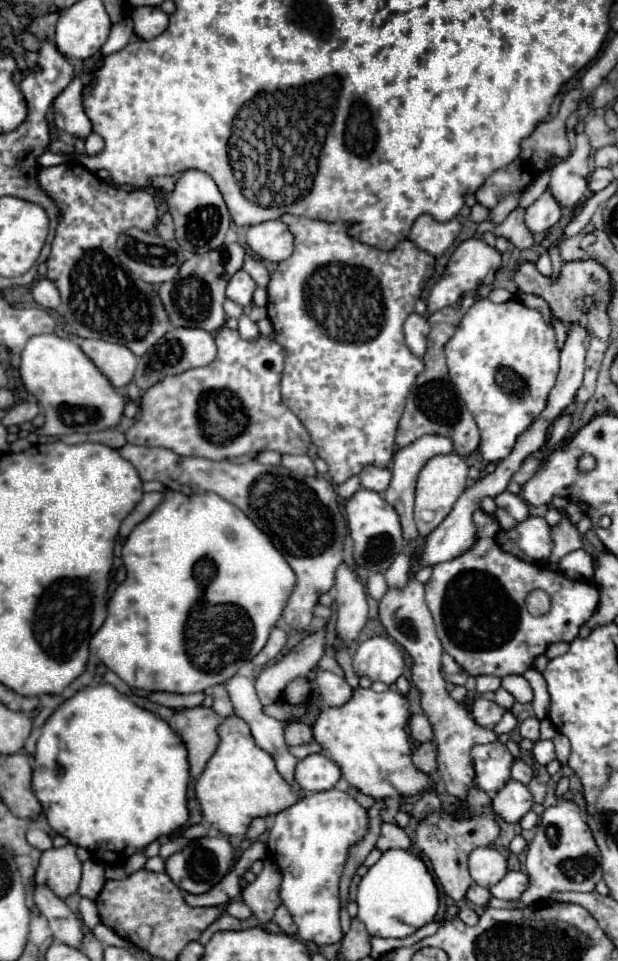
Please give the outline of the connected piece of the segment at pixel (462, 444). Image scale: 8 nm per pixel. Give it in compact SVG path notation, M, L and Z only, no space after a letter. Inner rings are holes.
M465 296L455 306L447 306L429 316L431 332L429 332L429 340L427 340L427 352L423 356L425 370L417 376L417 382L413 384L413 388L409 392L407 406L405 406L403 418L399 420L399 428L397 428L397 436L395 436L397 448L409 446L411 442L415 442L417 438L421 438L425 434L437 434L437 436L447 436L453 442L453 454L457 454L457 456L465 458L477 450L479 428L477 428L473 416L469 414L469 410L463 406L463 400L457 398L453 392L453 384L451 384L451 378L447 372L445 354L443 354L445 342L455 334L455 328L459 326L465 312L473 306L473 302L475 302L473 296Z

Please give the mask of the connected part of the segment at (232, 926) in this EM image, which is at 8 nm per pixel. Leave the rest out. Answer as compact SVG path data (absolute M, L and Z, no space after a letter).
M223 914L223 916L219 916L219 918L201 934L199 942L201 942L201 944L207 944L209 938L211 938L215 932L219 932L219 930L241 930L241 922L239 922L237 918L233 918L233 916L229 916L229 914Z

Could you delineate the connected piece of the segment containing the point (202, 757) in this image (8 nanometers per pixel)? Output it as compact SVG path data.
M203 706L177 710L169 720L169 726L187 748L191 780L195 780L203 772L203 766L207 764L207 760L215 752L215 746L219 744L219 736L215 730L219 722L221 718L211 708Z

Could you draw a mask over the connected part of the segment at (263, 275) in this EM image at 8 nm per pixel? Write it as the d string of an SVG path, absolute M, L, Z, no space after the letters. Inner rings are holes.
M247 258L245 260L245 264L243 264L243 270L255 280L255 284L257 286L267 286L269 284L269 272L267 272L267 268L263 266L263 262L261 260L255 260L255 258Z

